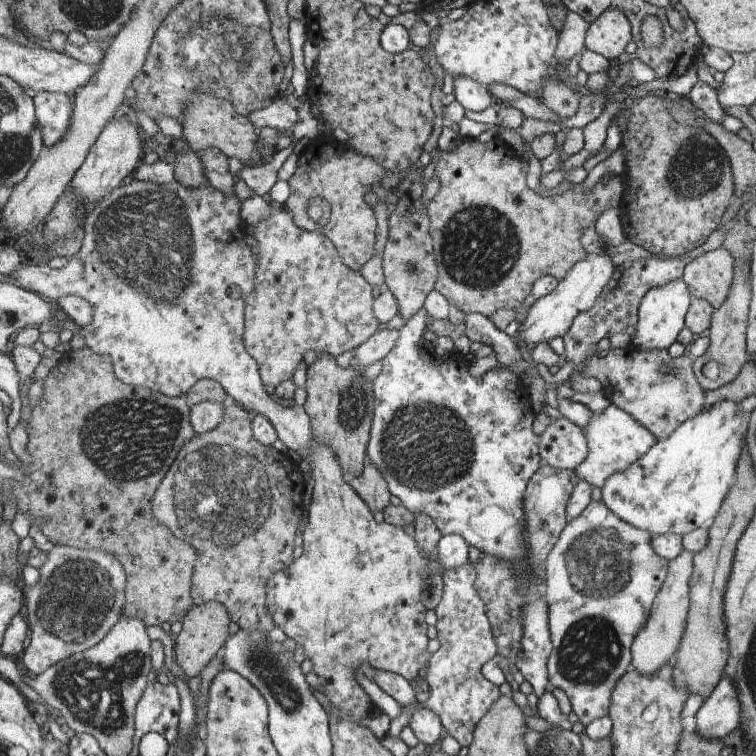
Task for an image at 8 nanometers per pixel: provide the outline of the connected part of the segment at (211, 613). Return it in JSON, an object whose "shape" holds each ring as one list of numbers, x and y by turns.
{"shape":[[219,601,194,605,185,615,182,631,174,637,173,651,177,663,190,678,201,676,202,670,214,660,231,634,231,620,228,608]]}

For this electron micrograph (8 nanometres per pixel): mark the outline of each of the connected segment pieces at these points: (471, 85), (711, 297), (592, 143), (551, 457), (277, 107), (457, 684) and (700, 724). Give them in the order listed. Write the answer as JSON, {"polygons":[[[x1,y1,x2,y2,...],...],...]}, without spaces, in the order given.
{"polygons":[[[471,77,453,78,455,99,471,112,480,113,489,106,497,106,495,96,489,88]],[[723,247,691,259,683,267,681,278,691,298,705,299,714,309,719,308,732,285,733,259]],[[615,100,608,102,601,113,601,116,588,124,584,128,582,147,575,154,567,156,562,161,561,170,565,172,569,170,575,170,579,166,585,166,585,162,591,158,594,154,597,154,605,146,605,140,607,140,607,130,609,125,613,123,615,114,619,114,623,108,623,101]],[[565,417,551,422,541,436,543,462,555,468,576,471,589,456,584,430]],[[281,97,280,99,277,98,268,107,252,111,247,117,257,129,263,125,268,125,275,126,281,131,289,133,291,130,289,127,297,122,299,114,297,114,297,109,295,110,289,104,287,97]],[[469,562,461,568,443,570,443,575,444,595,434,610,438,616,435,628,441,646,432,654,423,674,430,693,423,704,442,718,444,729,450,736,469,749,474,744,479,721,501,696,499,686,482,673,483,665,498,658,499,647,485,603,475,584,478,574,474,564]],[[721,676,694,717,694,731,702,739,722,739,735,731,739,726,739,702,735,700,731,680]]]}

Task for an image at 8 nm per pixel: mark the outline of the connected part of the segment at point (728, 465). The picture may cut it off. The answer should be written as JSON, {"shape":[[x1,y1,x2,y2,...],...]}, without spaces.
{"shape":[[730,400,703,408,695,416,683,421,669,437,657,440,644,457,625,472,614,474,602,488,601,500,624,521,646,530,651,534,651,540,658,534,675,533,681,536,701,527,705,520,711,520,718,513,725,496,730,494,737,462,743,453,747,418,748,415,738,403]]}

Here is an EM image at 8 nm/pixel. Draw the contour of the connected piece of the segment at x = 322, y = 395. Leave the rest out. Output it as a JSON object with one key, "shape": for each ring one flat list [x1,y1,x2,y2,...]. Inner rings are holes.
{"shape":[[329,353,317,354,315,362,307,368,305,389,307,399,303,405,311,417,312,432,316,441,331,447,339,457,344,472,350,472,353,476,359,476,363,471,368,456,368,446,375,414,374,381,368,382,367,370,360,369,353,363,346,368,341,368,335,357]]}

